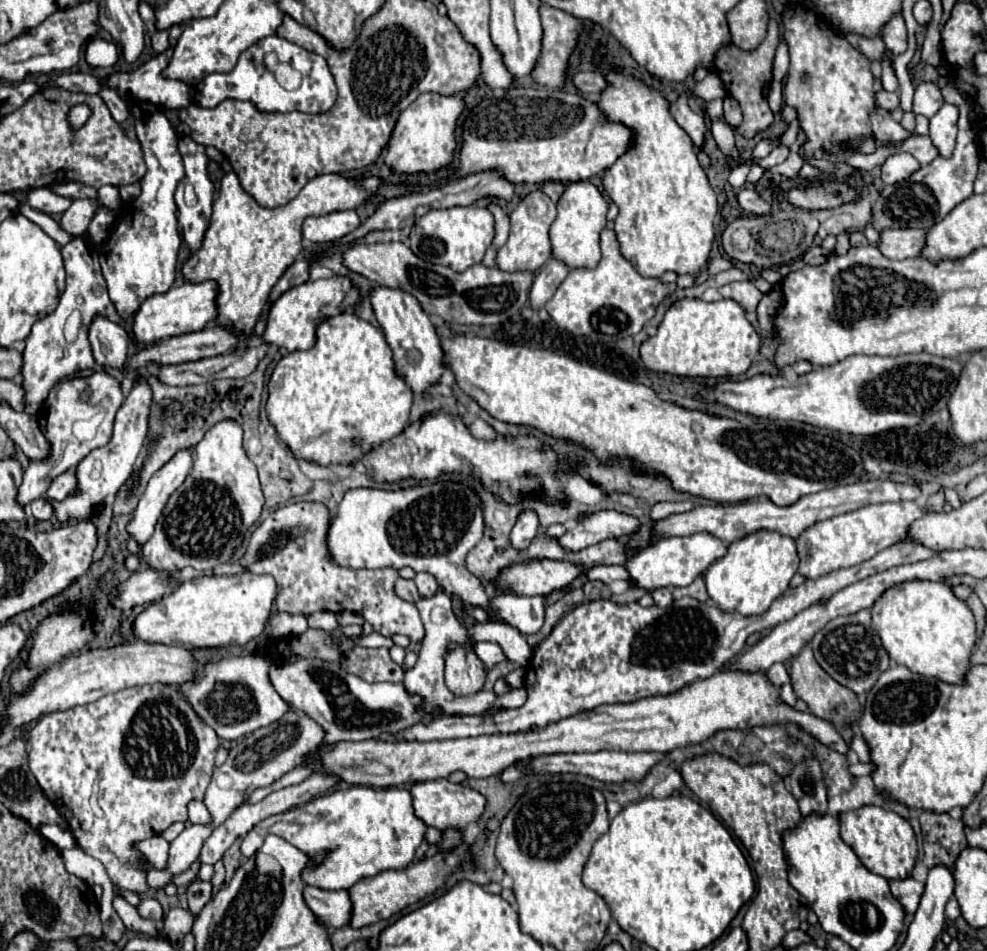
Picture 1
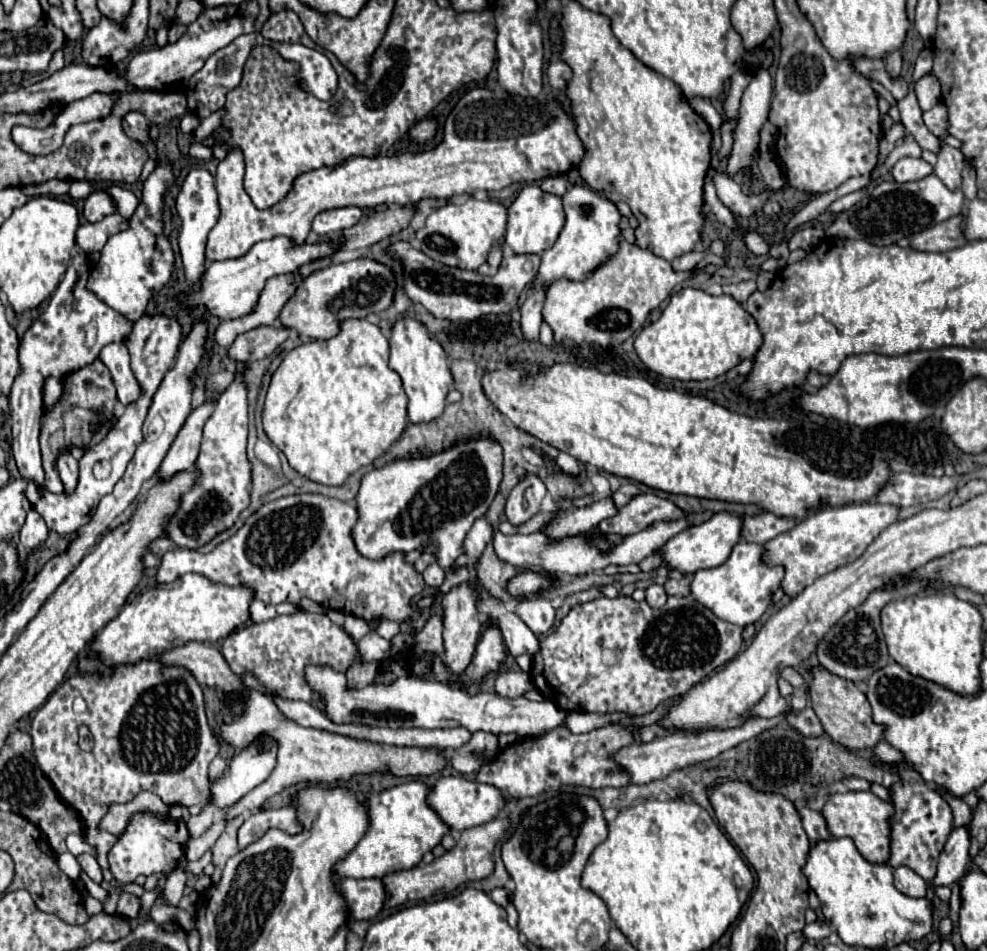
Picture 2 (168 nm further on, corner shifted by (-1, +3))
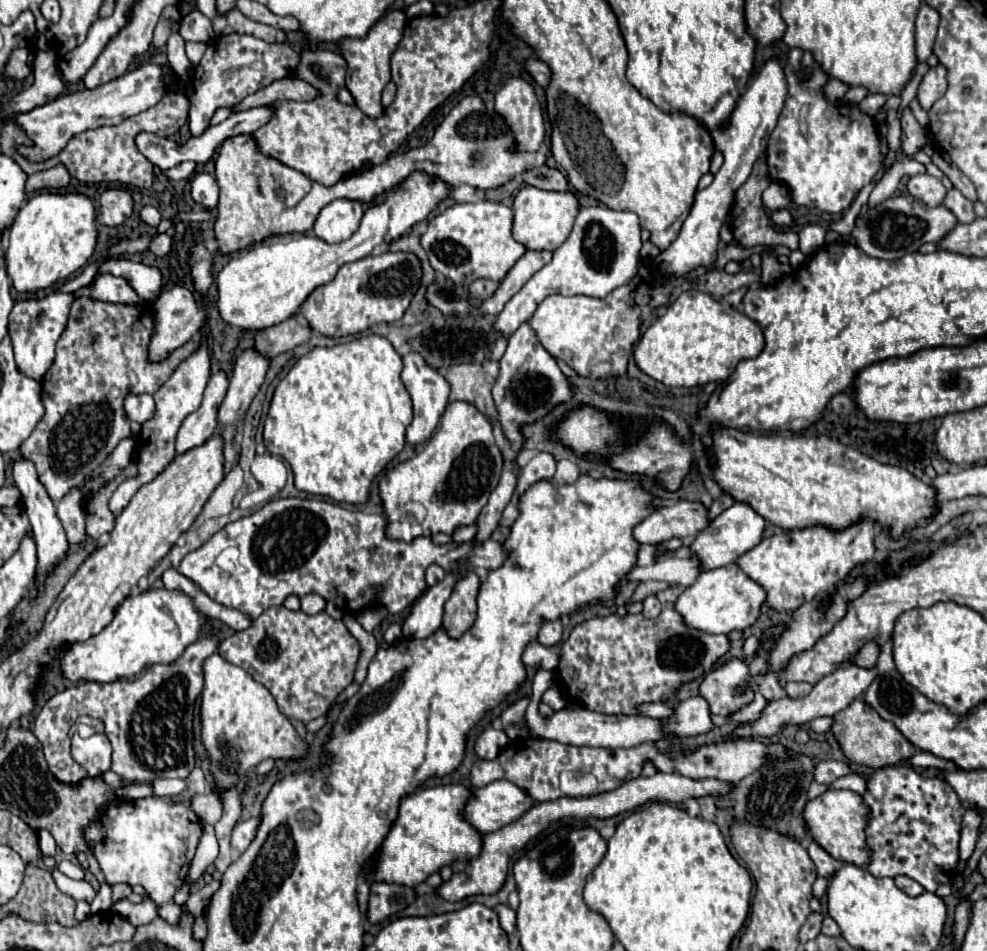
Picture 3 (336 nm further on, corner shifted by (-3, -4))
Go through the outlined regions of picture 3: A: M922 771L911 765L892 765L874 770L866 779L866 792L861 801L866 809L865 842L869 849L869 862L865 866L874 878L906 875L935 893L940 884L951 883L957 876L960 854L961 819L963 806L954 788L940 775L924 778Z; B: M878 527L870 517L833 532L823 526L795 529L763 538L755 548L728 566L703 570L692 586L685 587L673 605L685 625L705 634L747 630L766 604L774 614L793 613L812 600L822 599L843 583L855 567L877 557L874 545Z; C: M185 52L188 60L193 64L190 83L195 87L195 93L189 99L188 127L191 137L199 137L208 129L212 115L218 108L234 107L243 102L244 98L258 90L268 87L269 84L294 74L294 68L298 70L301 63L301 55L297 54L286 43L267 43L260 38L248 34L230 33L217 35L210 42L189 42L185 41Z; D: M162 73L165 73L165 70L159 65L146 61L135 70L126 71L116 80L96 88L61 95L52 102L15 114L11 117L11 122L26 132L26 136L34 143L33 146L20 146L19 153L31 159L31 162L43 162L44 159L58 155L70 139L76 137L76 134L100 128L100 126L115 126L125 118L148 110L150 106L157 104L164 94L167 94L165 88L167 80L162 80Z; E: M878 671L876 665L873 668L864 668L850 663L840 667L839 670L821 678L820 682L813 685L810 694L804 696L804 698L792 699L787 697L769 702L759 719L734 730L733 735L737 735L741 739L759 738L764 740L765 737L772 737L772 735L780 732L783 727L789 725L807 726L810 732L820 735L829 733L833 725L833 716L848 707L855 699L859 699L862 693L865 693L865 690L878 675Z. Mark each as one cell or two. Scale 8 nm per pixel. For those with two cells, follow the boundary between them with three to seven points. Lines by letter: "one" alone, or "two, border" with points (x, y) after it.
A: one
B: two, border (734, 563), (764, 591), (765, 603)
C: two, border (207, 43), (201, 58), (194, 67)
D: one
E: two, border (832, 717), (829, 715), (814, 717), (807, 726)

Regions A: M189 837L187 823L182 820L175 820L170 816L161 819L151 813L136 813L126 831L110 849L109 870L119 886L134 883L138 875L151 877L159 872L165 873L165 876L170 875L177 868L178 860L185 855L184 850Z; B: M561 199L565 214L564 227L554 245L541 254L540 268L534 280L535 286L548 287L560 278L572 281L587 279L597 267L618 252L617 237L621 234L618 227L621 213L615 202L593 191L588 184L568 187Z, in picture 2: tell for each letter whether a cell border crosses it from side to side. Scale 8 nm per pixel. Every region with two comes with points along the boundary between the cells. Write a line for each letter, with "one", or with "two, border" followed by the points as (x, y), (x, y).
A: one
B: one

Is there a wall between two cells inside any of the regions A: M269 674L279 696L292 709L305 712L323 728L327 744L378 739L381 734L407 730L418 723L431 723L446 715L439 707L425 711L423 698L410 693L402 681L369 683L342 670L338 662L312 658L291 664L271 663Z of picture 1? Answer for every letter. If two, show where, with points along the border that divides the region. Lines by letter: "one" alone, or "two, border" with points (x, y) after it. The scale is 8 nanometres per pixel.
A: one

